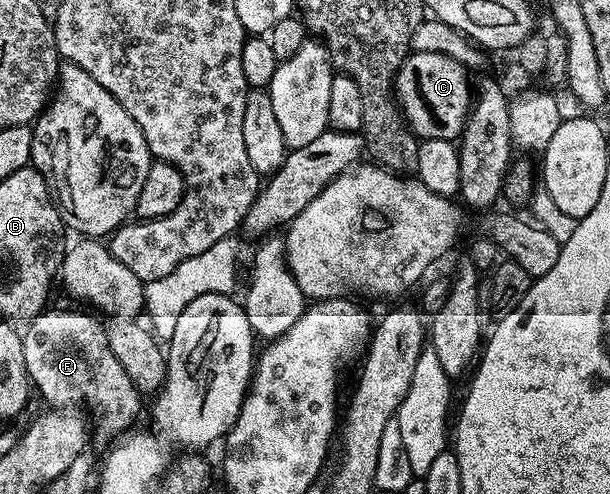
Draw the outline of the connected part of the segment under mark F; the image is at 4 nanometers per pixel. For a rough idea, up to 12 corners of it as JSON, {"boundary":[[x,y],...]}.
{"boundary":[[45,309],[22,331],[49,408],[95,442],[137,426],[142,392],[92,315]]}

